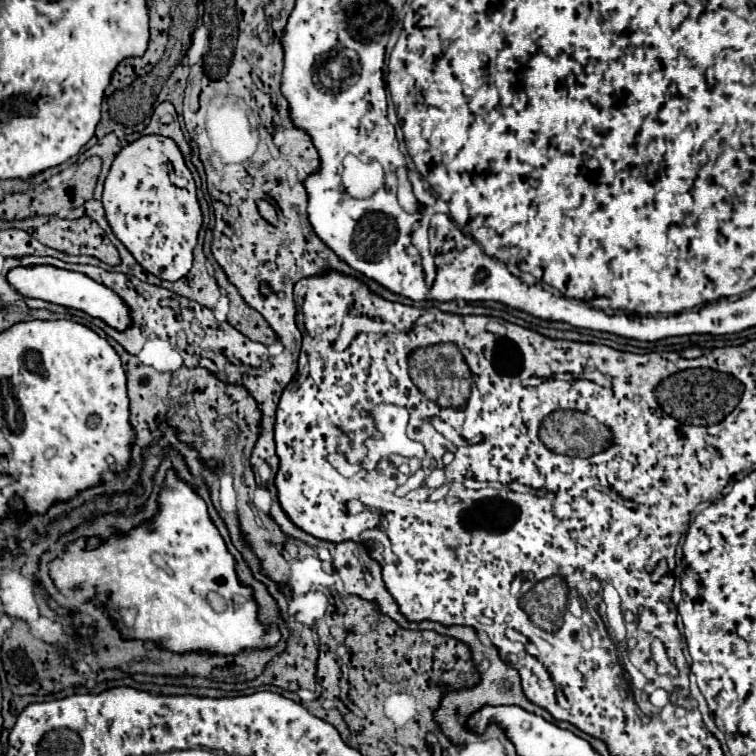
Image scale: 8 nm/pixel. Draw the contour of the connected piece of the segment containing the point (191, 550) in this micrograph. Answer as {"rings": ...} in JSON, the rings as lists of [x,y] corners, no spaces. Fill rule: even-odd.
{"rings":[[[170,471],[166,475],[166,485],[158,497],[160,513],[156,519],[156,527],[150,529],[142,525],[132,529],[126,537],[112,537],[96,551],[84,551],[84,541],[76,541],[68,547],[68,551],[56,559],[50,567],[50,575],[60,591],[80,589],[84,595],[94,595],[96,591],[108,591],[110,601],[116,605],[130,605],[136,609],[136,635],[140,639],[158,641],[164,649],[186,653],[196,649],[206,649],[222,655],[234,655],[240,649],[252,647],[270,647],[280,639],[276,625],[266,633],[266,627],[256,621],[256,601],[252,599],[252,589],[246,589],[238,583],[234,573],[234,559],[226,549],[226,543],[218,535],[216,527],[212,525],[206,503],[182,481],[174,477]],[[208,593],[220,593],[228,609],[216,613],[208,609]]]}

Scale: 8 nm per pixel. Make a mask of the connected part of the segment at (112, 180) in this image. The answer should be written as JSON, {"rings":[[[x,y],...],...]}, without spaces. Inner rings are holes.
{"rings":[[[144,135],[126,145],[116,155],[116,163],[112,163],[112,169],[104,181],[104,209],[116,237],[148,273],[166,281],[178,281],[190,271],[198,231],[202,227],[202,209],[196,199],[192,173],[186,167],[182,151],[174,139],[162,135]]]}

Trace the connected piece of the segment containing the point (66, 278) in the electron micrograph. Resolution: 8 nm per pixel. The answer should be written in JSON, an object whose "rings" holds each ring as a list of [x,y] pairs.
{"rings":[[[16,267],[8,273],[8,281],[14,289],[18,289],[24,297],[34,297],[42,301],[50,301],[62,307],[78,309],[88,313],[90,317],[102,319],[106,325],[110,325],[116,331],[124,331],[124,327],[132,327],[132,319],[128,319],[128,305],[108,287],[88,279],[86,275],[74,273],[74,271],[64,271],[64,269],[54,269],[54,267]]]}

